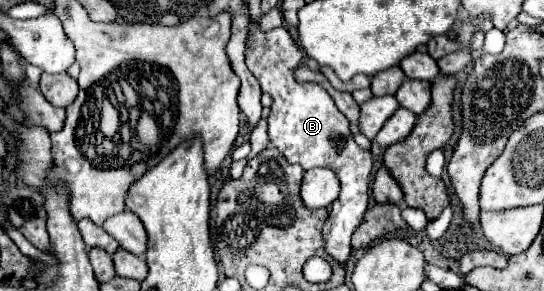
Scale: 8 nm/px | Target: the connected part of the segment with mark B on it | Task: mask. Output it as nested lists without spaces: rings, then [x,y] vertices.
[[[250,16],[248,42],[246,42],[246,66],[260,82],[262,92],[272,96],[272,112],[268,116],[270,142],[286,156],[288,162],[300,164],[304,170],[324,166],[336,172],[342,194],[332,204],[332,212],[322,228],[324,250],[340,264],[344,264],[352,252],[350,236],[360,226],[362,214],[368,208],[368,178],[372,172],[372,154],[362,152],[352,138],[350,122],[336,108],[330,94],[316,82],[298,82],[294,72],[302,66],[304,52],[294,42],[290,32],[280,26],[264,32],[260,24]]]

